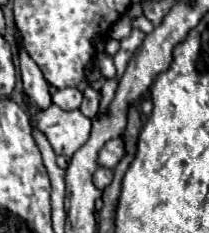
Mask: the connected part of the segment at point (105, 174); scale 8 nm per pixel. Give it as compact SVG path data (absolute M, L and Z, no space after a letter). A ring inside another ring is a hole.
M99 167L99 169L95 171L95 175L93 175L93 183L95 183L95 187L101 189L101 191L111 183L111 179L113 179L113 171L111 171L111 169L105 169L105 167Z

